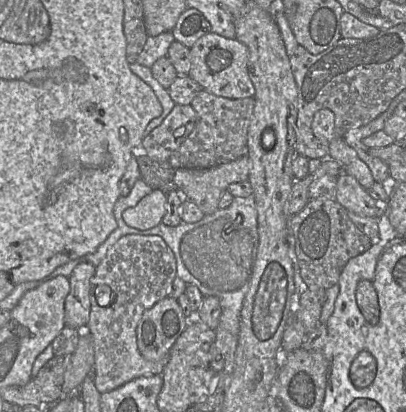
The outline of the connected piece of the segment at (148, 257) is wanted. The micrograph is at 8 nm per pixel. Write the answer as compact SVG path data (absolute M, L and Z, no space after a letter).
M129 234L121 237L96 267L90 281L90 318L86 331L94 342L93 380L103 394L142 376L163 373L170 354L159 361L146 360L138 349L137 326L143 313L168 297L177 276L176 259L160 236Z

